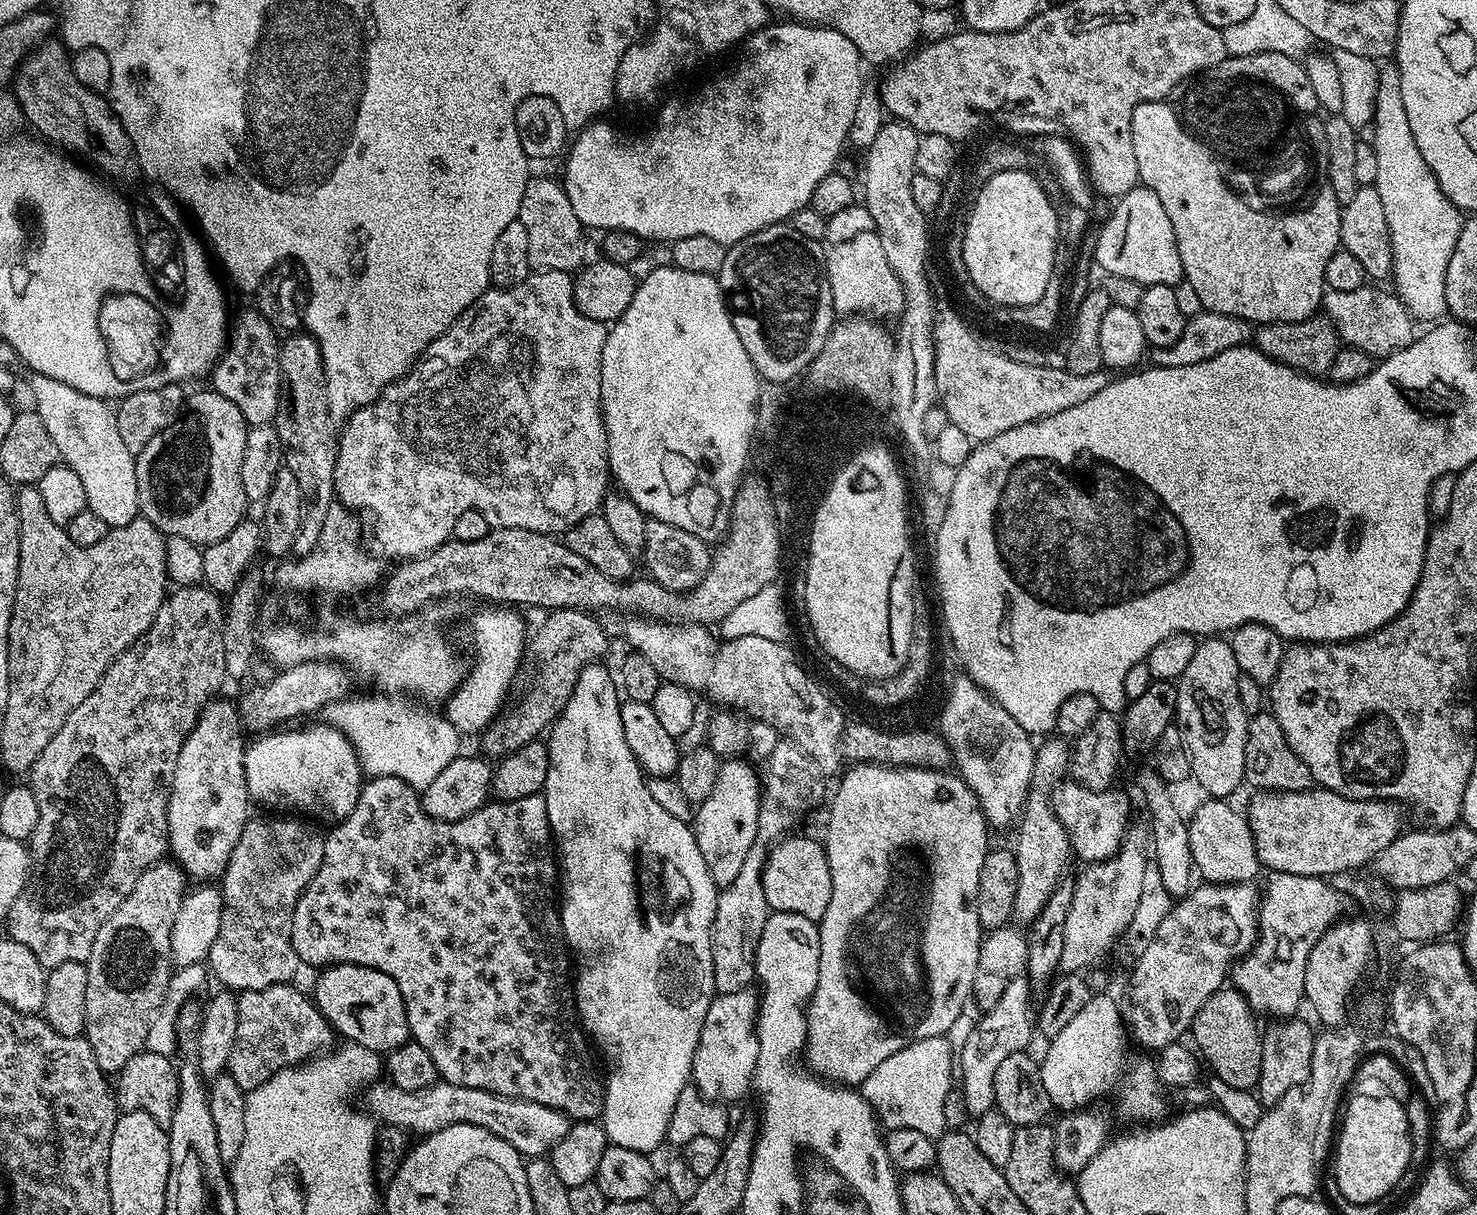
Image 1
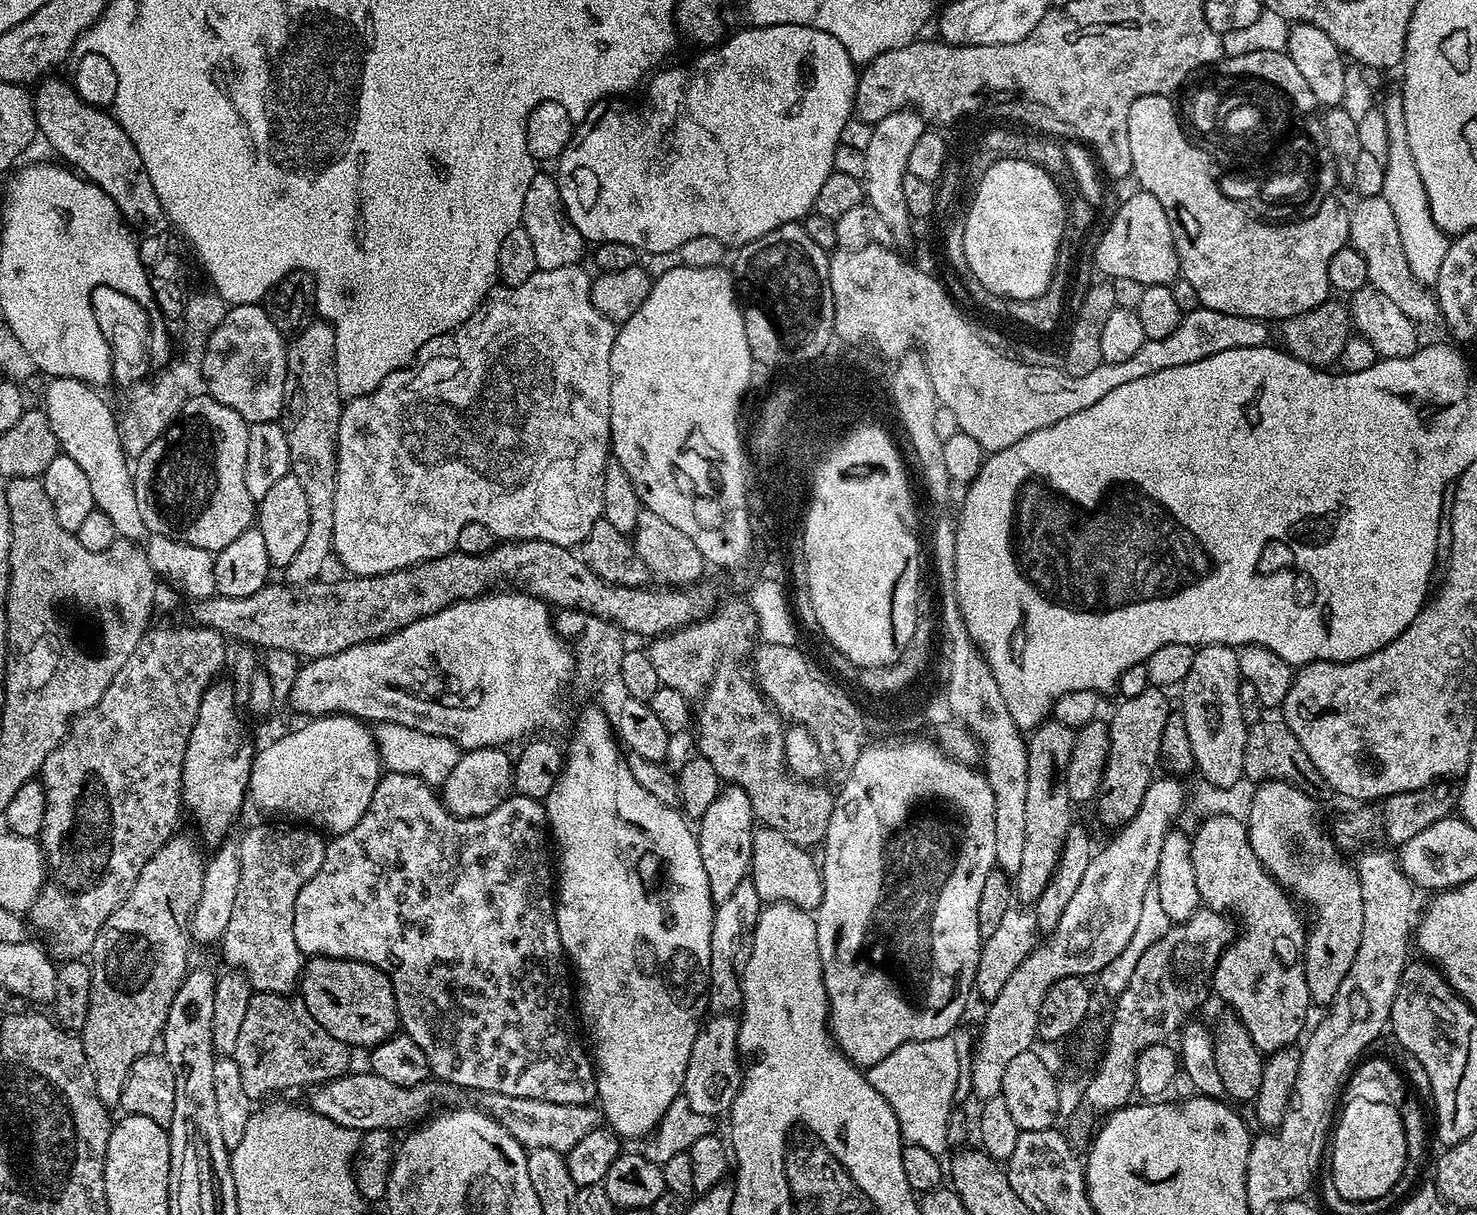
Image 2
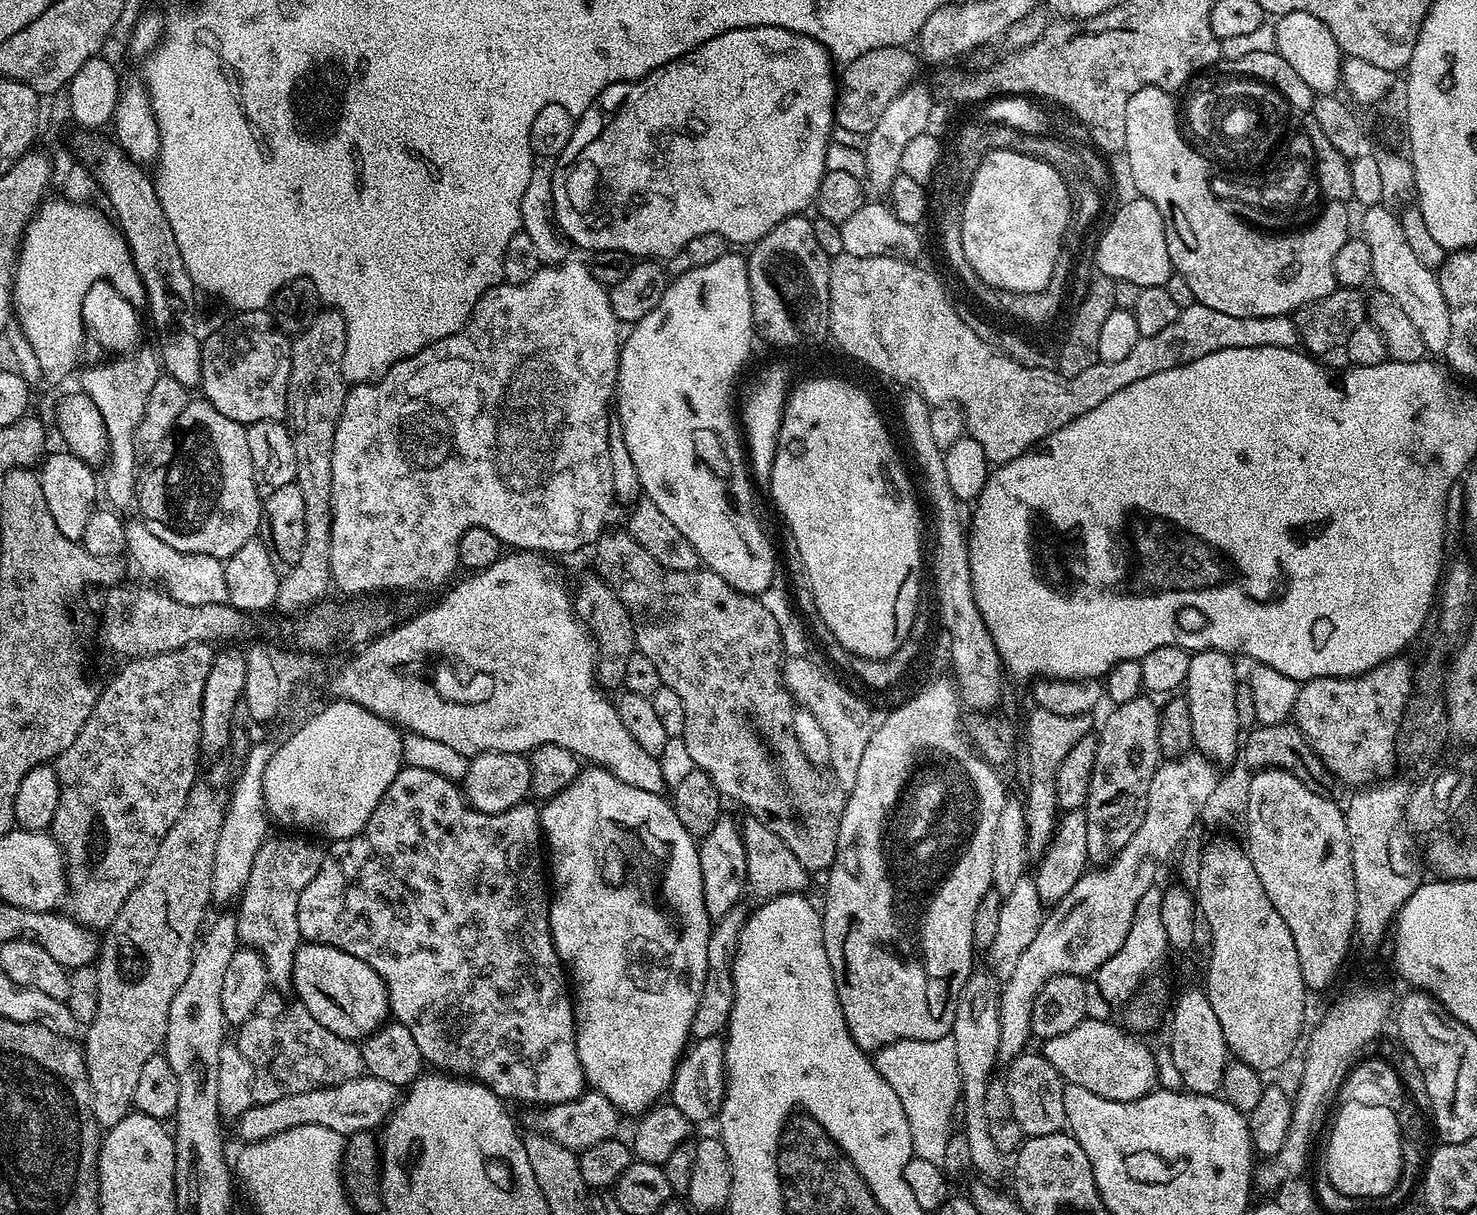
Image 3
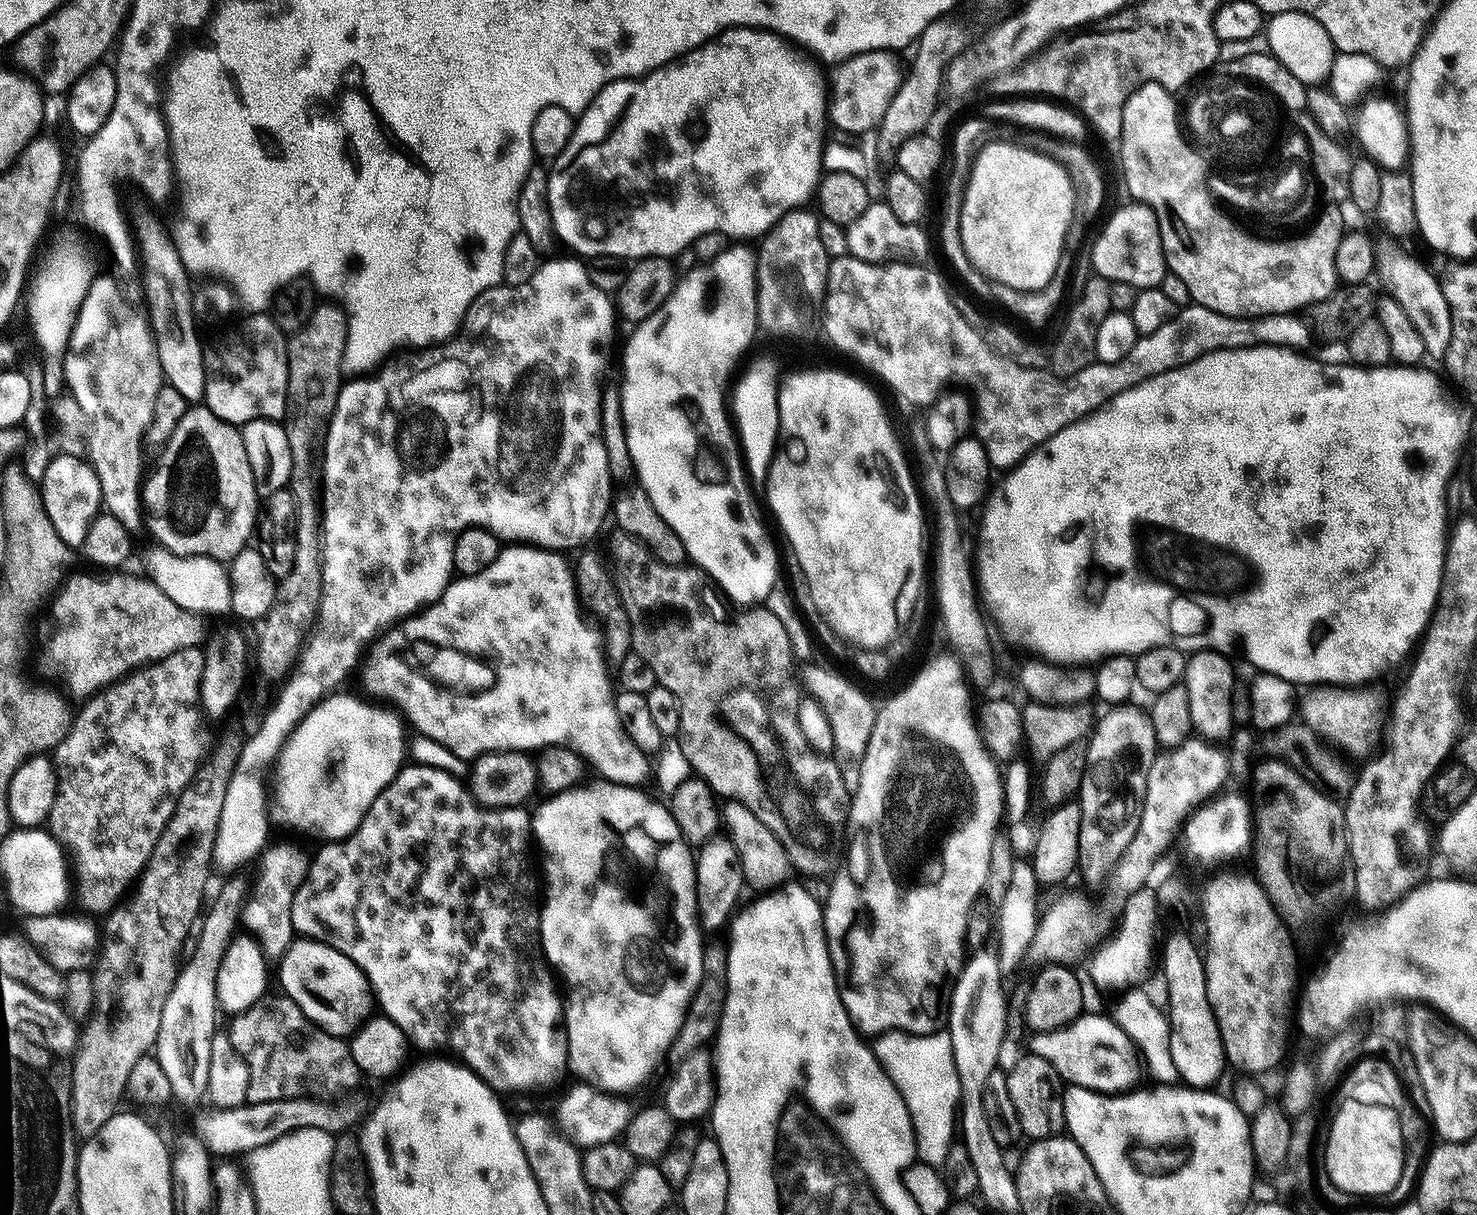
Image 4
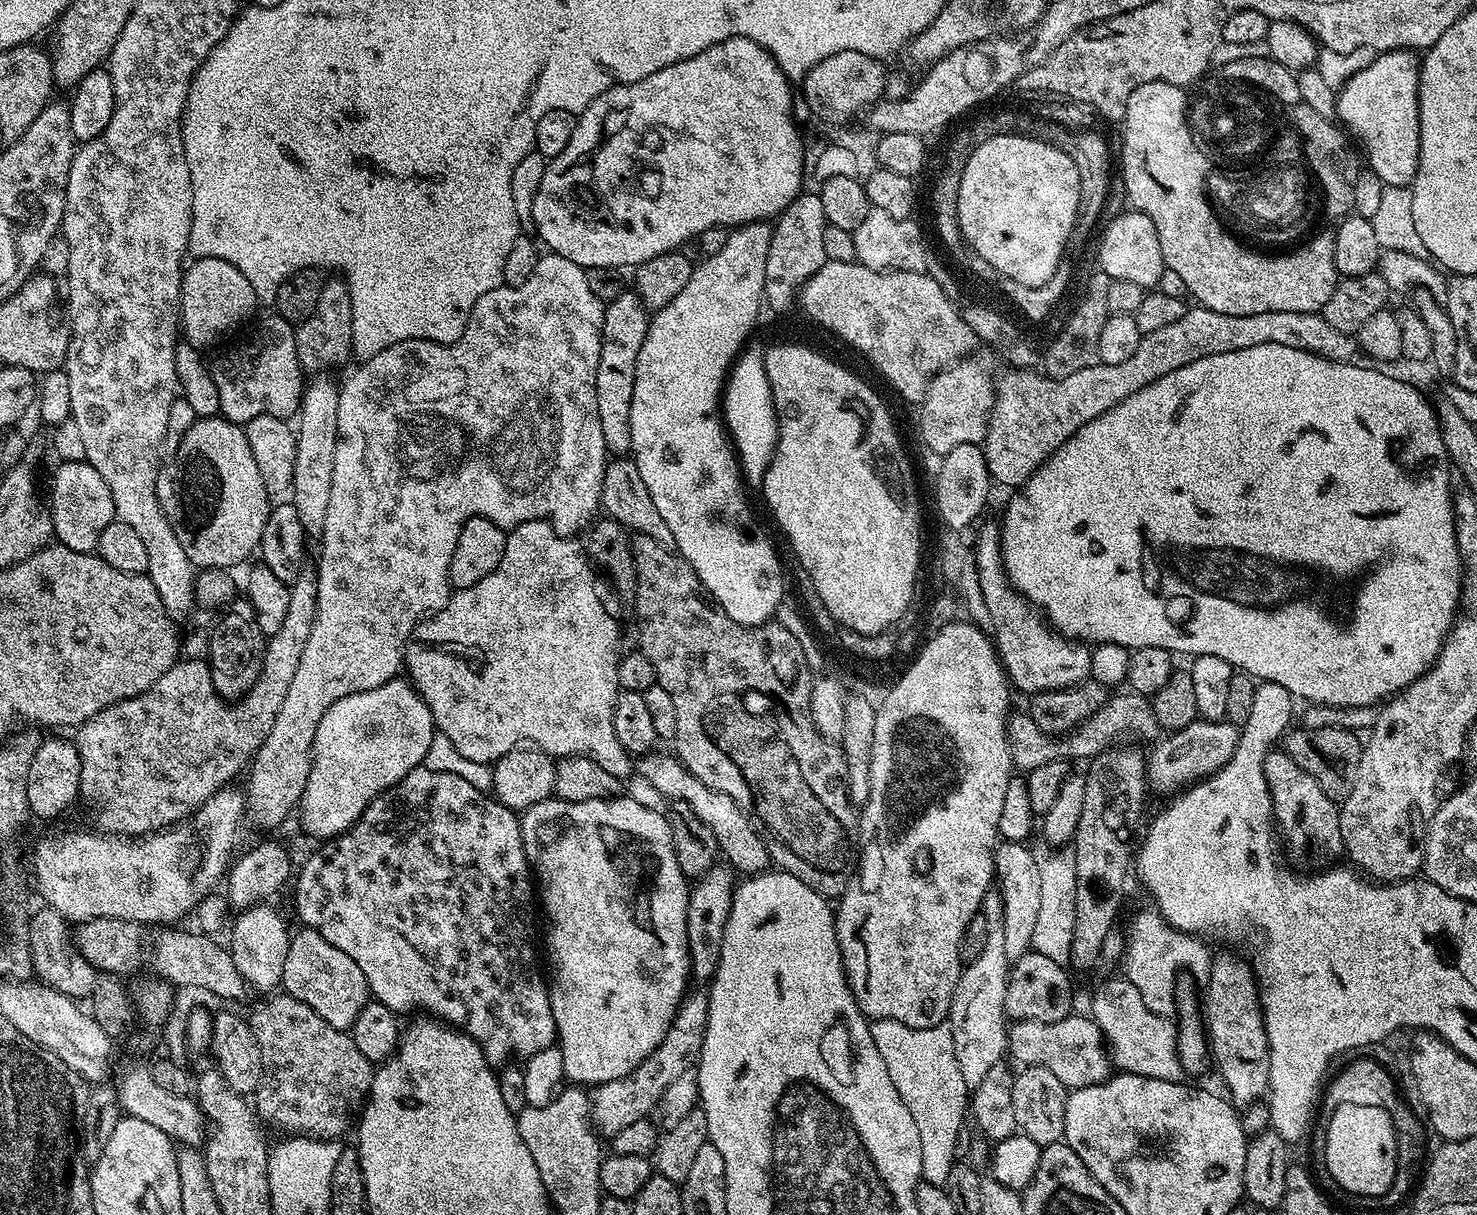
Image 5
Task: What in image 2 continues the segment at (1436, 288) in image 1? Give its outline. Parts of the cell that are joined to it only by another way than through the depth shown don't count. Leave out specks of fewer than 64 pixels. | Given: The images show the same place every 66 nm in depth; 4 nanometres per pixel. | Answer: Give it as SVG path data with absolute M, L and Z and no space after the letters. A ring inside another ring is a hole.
M1399 91L1392 92L1382 102L1382 109L1386 118L1386 130L1389 132L1388 156L1383 159L1385 182L1383 196L1390 202L1390 210L1394 210L1394 219L1398 222L1398 234L1402 237L1402 250L1406 250L1406 262L1410 262L1410 270L1414 278L1425 286L1435 285L1438 278L1438 266L1442 266L1442 258L1446 258L1450 240L1446 233L1432 220L1432 211L1428 205L1428 195L1422 186L1422 178L1418 174L1418 166L1410 154L1410 146L1406 138L1404 125L1404 97Z

